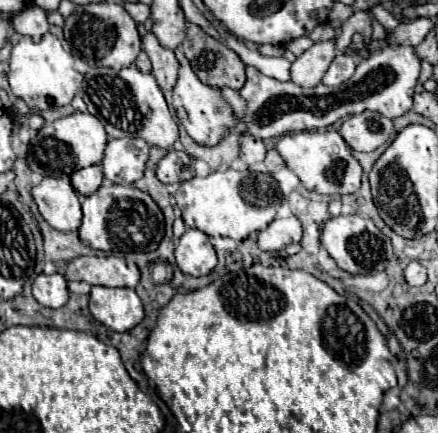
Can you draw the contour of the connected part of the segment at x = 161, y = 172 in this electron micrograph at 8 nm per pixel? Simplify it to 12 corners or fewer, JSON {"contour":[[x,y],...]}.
{"contour":[[168,150],[156,176],[164,184],[194,178],[194,162],[186,152]]}

